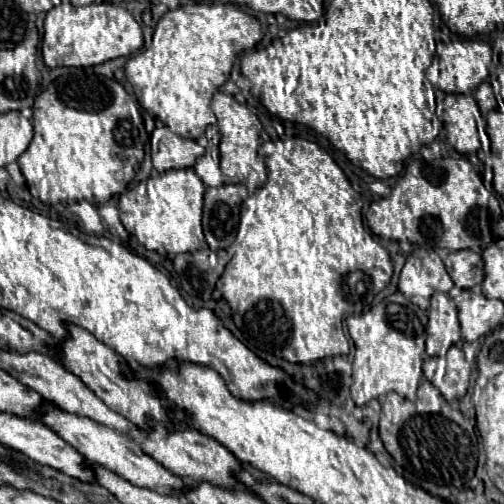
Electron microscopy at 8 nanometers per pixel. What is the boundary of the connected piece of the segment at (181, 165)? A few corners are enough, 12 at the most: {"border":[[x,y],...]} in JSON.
{"border":[[167,127],[151,133],[157,171],[187,169],[203,155]]}

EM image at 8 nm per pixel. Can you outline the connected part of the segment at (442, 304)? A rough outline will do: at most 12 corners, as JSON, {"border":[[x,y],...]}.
{"border":[[449,293],[429,307],[427,355],[443,357],[461,339]]}

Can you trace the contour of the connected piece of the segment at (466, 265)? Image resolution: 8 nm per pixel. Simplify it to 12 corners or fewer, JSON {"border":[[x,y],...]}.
{"border":[[451,251],[445,267],[459,289],[483,282],[483,260]]}

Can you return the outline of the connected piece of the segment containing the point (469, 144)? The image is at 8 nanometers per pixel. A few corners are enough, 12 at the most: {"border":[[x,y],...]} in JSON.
{"border":[[447,94],[443,127],[461,155],[481,147],[471,94]]}

